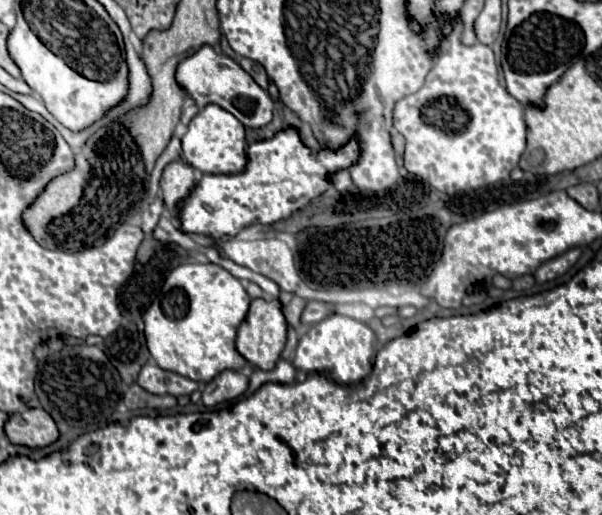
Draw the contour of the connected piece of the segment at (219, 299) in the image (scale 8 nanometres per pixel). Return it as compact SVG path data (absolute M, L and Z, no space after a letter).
M181 264L165 278L159 296L143 314L147 348L159 368L195 382L209 382L223 370L241 370L247 360L237 352L237 328L247 316L249 294L217 264Z

